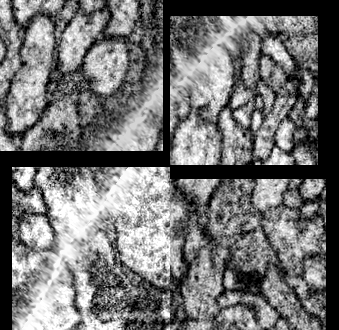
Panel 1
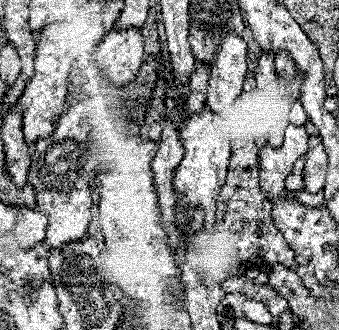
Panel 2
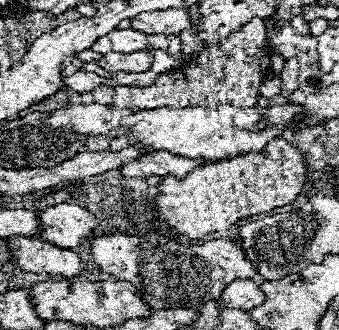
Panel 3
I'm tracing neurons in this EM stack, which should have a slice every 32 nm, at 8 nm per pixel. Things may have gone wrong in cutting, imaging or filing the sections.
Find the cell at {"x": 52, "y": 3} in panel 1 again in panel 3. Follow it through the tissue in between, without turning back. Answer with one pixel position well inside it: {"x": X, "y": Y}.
{"x": 14, "y": 309}

